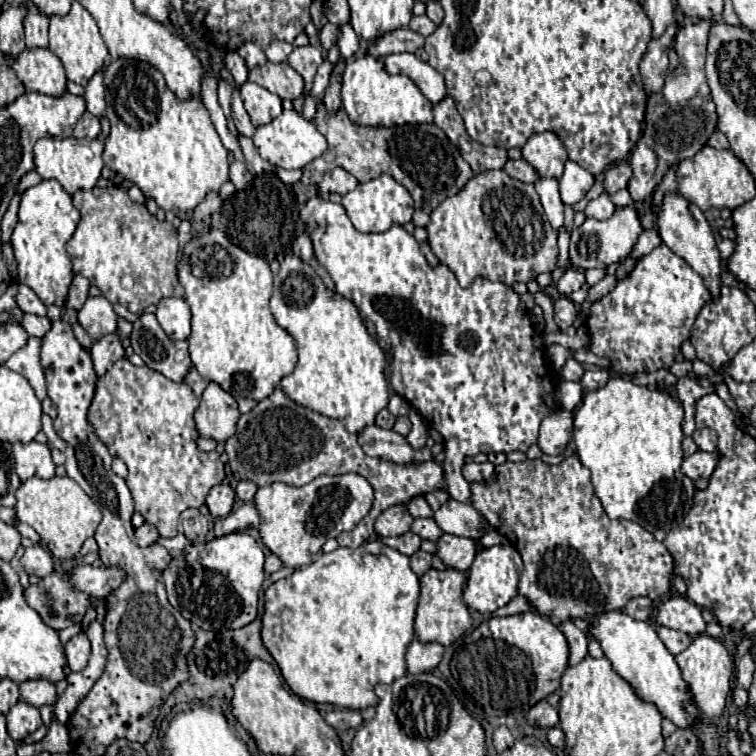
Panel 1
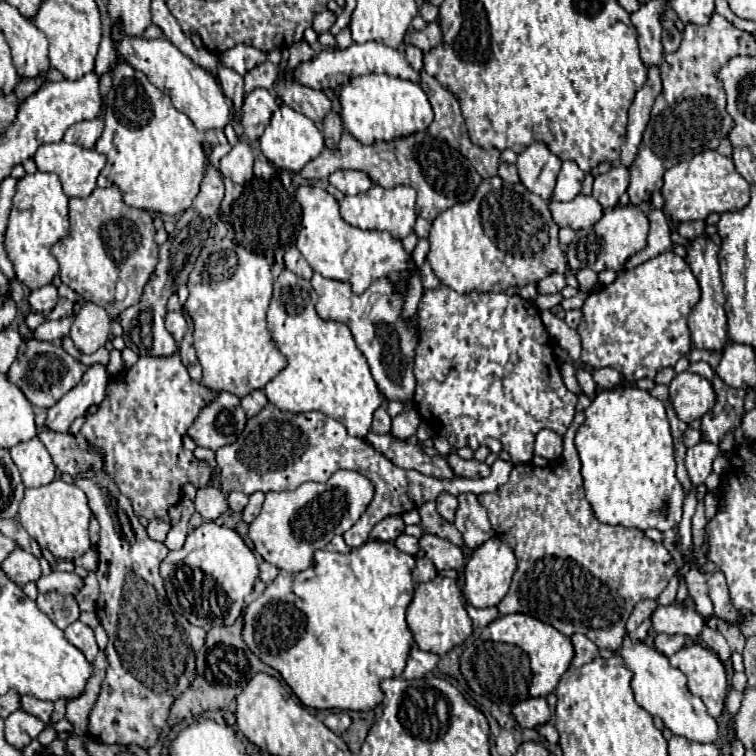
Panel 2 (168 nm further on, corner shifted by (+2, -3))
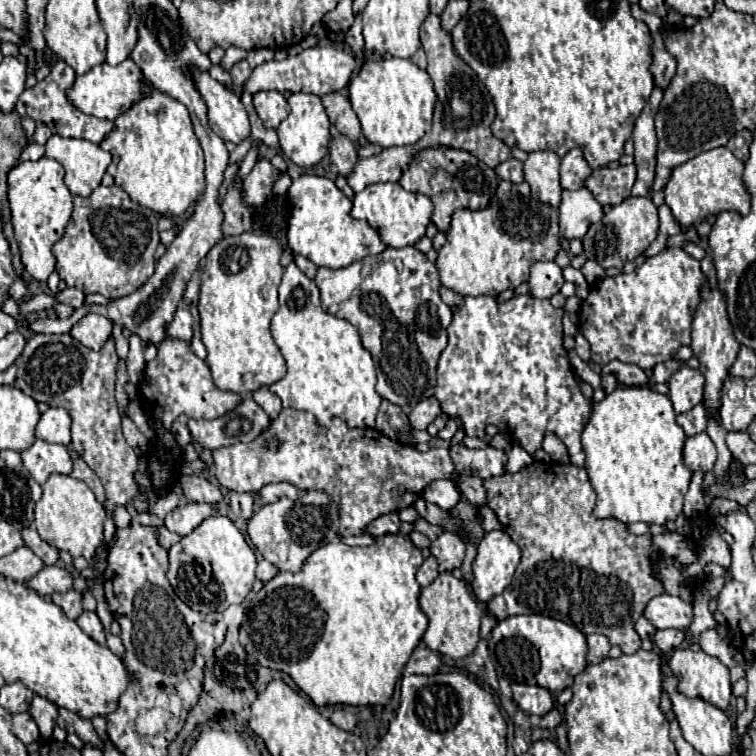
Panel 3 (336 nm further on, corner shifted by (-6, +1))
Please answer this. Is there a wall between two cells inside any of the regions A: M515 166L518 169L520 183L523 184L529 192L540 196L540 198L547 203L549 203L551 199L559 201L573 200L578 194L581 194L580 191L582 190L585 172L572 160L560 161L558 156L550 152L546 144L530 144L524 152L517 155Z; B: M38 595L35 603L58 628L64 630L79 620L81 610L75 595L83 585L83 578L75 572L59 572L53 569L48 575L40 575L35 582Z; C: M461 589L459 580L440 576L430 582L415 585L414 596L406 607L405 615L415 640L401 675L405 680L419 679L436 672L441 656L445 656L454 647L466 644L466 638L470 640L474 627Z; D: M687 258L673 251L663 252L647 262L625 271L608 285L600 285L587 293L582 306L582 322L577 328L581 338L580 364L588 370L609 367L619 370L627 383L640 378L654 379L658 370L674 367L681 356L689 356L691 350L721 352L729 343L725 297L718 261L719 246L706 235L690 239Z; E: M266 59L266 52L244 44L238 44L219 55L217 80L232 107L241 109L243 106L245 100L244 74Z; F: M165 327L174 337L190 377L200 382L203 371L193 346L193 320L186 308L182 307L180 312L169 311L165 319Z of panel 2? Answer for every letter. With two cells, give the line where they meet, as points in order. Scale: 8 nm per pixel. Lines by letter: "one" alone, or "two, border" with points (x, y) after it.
A: two, border (561, 161), (553, 188), (553, 198)
B: two, border (39, 593), (55, 590), (60, 593), (74, 595)
C: two, border (414, 644), (421, 649), (432, 651), (440, 656)
D: two, border (685, 258), (700, 291), (699, 298), (687, 316), (692, 349)
E: two, border (219, 63), (224, 63), (242, 76)
F: two, border (181, 311), (186, 321), (186, 330), (178, 345)

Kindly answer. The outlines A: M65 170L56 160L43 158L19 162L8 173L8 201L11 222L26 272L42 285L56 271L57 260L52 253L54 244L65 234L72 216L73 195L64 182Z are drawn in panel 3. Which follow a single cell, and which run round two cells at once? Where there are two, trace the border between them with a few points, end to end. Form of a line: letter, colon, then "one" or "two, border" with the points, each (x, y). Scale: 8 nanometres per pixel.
A: one

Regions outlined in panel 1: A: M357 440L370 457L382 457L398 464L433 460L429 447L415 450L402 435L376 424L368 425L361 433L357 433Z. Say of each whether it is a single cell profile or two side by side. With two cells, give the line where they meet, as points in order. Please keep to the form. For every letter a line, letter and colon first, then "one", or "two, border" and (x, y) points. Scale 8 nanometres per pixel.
A: one

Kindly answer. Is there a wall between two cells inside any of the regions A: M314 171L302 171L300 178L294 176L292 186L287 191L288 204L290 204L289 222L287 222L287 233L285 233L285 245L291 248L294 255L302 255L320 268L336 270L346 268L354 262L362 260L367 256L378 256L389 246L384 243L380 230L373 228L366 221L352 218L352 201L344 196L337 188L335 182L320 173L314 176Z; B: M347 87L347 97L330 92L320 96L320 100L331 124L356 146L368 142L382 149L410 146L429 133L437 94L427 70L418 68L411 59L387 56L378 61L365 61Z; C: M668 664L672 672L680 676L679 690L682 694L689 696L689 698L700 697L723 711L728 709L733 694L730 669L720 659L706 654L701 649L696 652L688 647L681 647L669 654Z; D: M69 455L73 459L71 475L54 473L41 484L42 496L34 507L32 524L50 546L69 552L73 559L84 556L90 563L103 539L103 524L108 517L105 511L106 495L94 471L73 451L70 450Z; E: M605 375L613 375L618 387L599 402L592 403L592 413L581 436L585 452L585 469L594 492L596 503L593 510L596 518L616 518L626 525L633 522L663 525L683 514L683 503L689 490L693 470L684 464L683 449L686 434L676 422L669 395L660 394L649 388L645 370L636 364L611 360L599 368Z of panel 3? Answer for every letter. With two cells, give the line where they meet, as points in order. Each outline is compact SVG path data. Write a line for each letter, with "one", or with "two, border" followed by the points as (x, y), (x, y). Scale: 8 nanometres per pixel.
A: one
B: two, border (347, 96), (351, 109), (359, 121), (361, 133), (367, 142)
C: one
D: two, border (71, 474), (73, 477), (81, 479), (104, 507)
E: two, border (618, 385), (633, 385), (648, 386)

